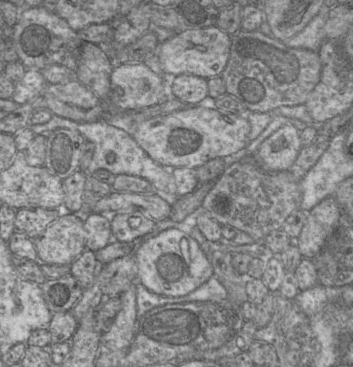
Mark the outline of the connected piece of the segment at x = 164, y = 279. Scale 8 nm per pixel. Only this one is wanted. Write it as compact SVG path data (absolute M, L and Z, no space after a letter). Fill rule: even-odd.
M175 227L144 239L133 254L137 263L137 281L158 295L187 295L214 275L213 267L199 243Z

